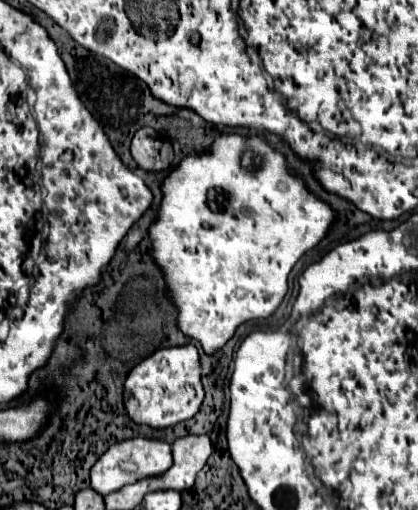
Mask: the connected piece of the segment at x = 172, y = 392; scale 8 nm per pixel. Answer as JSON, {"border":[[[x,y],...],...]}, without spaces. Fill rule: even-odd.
{"border":[[[194,344],[156,350],[130,372],[130,378],[126,378],[126,410],[138,424],[148,424],[152,428],[174,426],[192,418],[200,410],[202,402],[202,364]]]}

